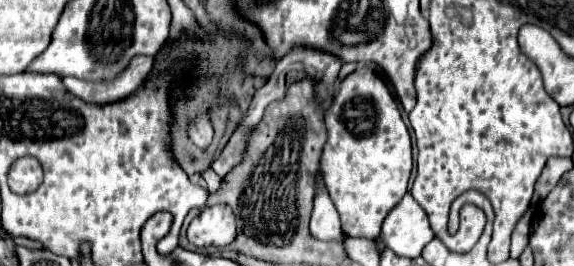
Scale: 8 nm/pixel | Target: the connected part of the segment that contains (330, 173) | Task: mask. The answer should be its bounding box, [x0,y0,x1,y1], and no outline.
[321,65,413,241]

